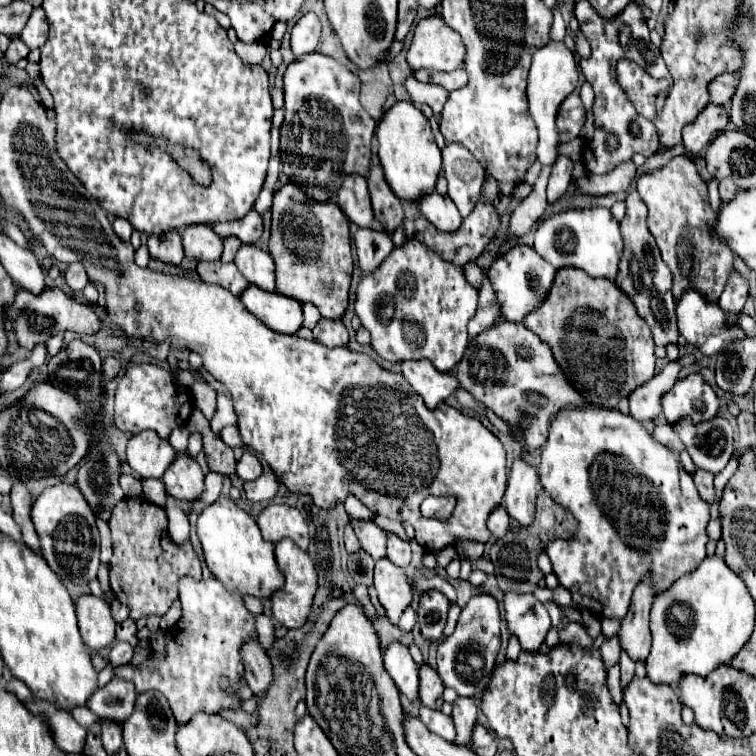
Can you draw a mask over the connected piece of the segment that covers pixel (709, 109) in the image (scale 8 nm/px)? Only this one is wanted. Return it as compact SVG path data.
M709 103L699 113L699 117L682 130L682 143L685 145L685 149L689 153L703 151L709 145L711 137L715 137L719 131L723 131L727 127L727 121L729 121L727 109L721 105Z

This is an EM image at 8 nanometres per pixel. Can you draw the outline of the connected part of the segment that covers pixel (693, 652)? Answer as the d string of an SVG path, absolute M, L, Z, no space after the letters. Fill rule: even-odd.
M705 557L703 563L677 579L665 593L655 597L651 607L651 653L645 661L647 677L657 685L677 685L683 675L707 677L715 667L731 663L731 659L745 647L755 623L753 599L737 573L733 573L723 557Z

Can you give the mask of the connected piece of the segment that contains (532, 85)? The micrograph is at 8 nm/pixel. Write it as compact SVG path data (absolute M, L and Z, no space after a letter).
M547 43L533 55L533 65L529 73L529 87L527 87L527 97L529 97L529 113L533 115L537 129L539 129L539 145L537 145L537 159L543 165L553 165L557 161L557 147L559 147L559 131L555 127L555 115L559 111L559 105L563 99L575 91L577 87L577 63L573 59L573 53L565 47L565 43Z

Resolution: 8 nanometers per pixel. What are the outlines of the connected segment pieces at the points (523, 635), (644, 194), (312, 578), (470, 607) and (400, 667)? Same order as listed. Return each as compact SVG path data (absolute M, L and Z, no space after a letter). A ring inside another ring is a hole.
M507 593L503 597L503 613L509 633L519 639L521 649L539 651L551 629L551 619L547 619L543 607L539 609L539 601L533 595Z
M681 155L673 157L665 167L637 177L637 191L643 199L643 203L649 207L649 231L655 235L657 247L661 251L663 261L673 273L673 293L683 293L687 289L701 291L709 297L709 301L717 301L725 283L729 269L733 267L733 253L729 247L723 247L723 241L719 235L713 235L711 223L715 223L715 211L709 205L707 197L707 183L701 179L701 175L695 169L695 163L691 157ZM681 239L689 239L693 245L693 271L689 277L681 273L681 261L677 259L677 243ZM717 253L719 253L719 281L699 281L699 273L717 271Z
M281 539L275 545L275 555L277 555L277 563L281 567L281 571L285 573L285 587L281 591L277 591L271 597L271 607L273 607L273 615L275 619L285 625L287 629L295 629L295 627L303 627L303 623L309 617L311 611L311 599L315 597L317 591L317 571L315 571L315 563L311 561L311 557L301 551L291 539Z
M475 595L461 611L455 633L439 643L437 649L437 673L445 687L453 687L461 697L477 697L485 691L491 671L495 667L497 651L501 647L501 615L499 605L491 595Z
M393 643L383 653L385 669L395 681L397 689L409 699L415 701L419 697L419 667L415 665L411 653L401 643Z

